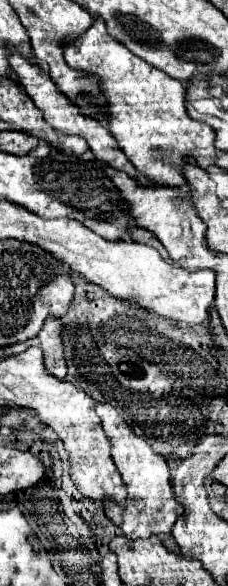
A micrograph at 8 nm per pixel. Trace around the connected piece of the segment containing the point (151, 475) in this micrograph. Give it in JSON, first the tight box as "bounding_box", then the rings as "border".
{"bounding_box":[96,404,182,552],"border":[[[96,404],[96,414],[102,418],[102,426],[112,442],[112,458],[118,466],[118,472],[122,474],[122,480],[128,488],[128,496],[124,506],[118,506],[118,502],[104,502],[104,512],[108,518],[112,518],[124,532],[126,538],[150,538],[150,534],[158,534],[162,544],[170,552],[178,552],[178,544],[172,538],[172,526],[176,518],[182,514],[182,506],[174,500],[174,492],[170,486],[170,472],[164,456],[156,454],[152,446],[146,442],[146,438],[136,436],[134,430],[124,422],[124,418],[116,412],[110,404]]]}

